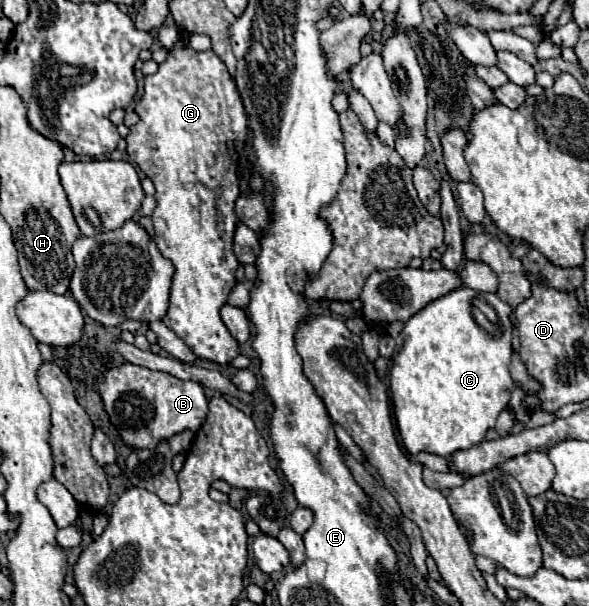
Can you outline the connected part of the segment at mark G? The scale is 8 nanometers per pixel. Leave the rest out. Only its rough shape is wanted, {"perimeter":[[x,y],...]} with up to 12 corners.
{"perimeter":[[180,28],[146,76],[132,162],[156,186],[176,266],[164,324],[198,358],[238,342],[240,184],[248,120],[214,50]]}

